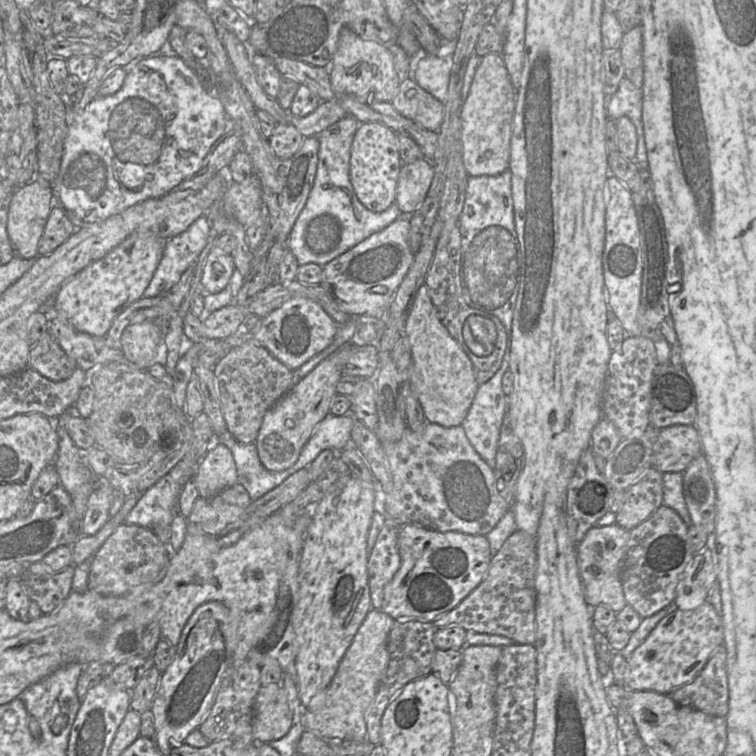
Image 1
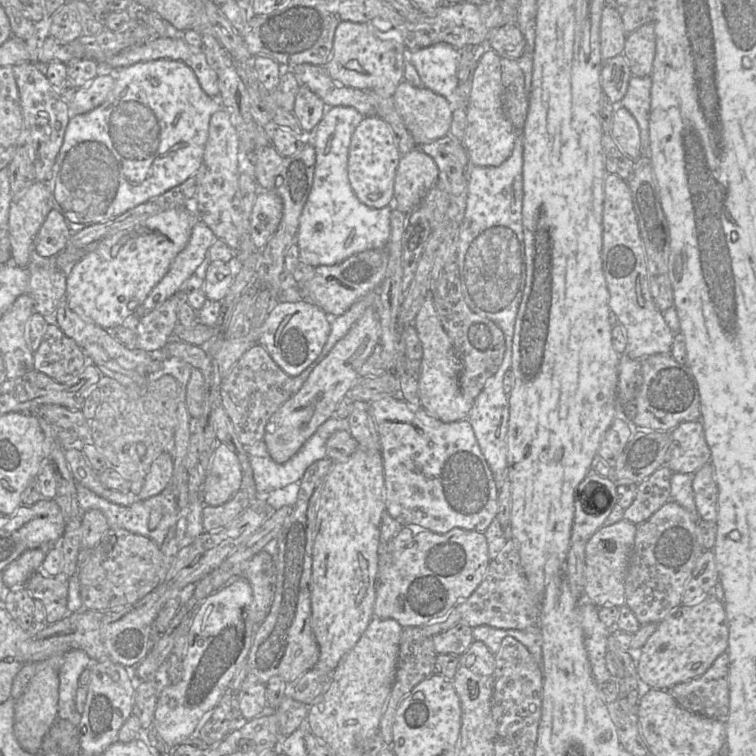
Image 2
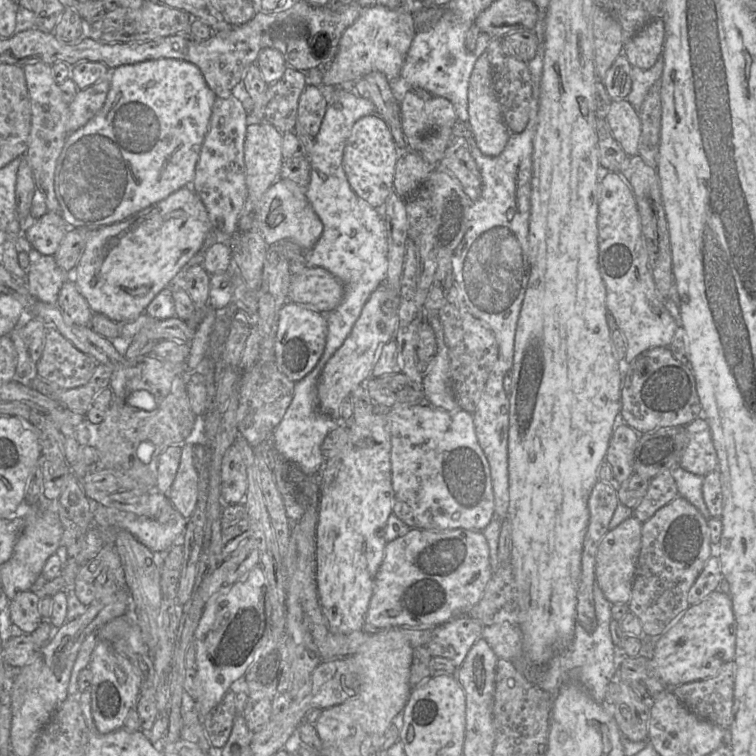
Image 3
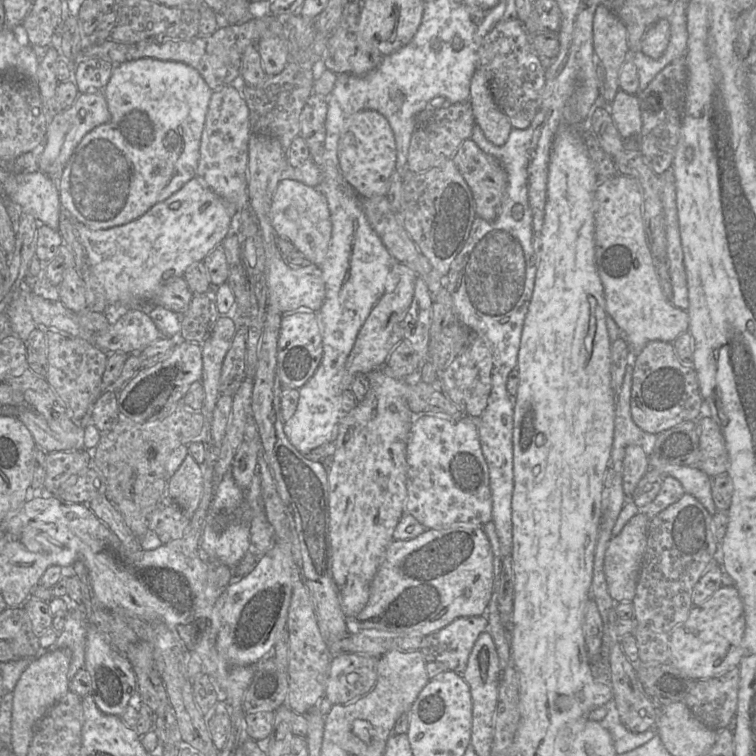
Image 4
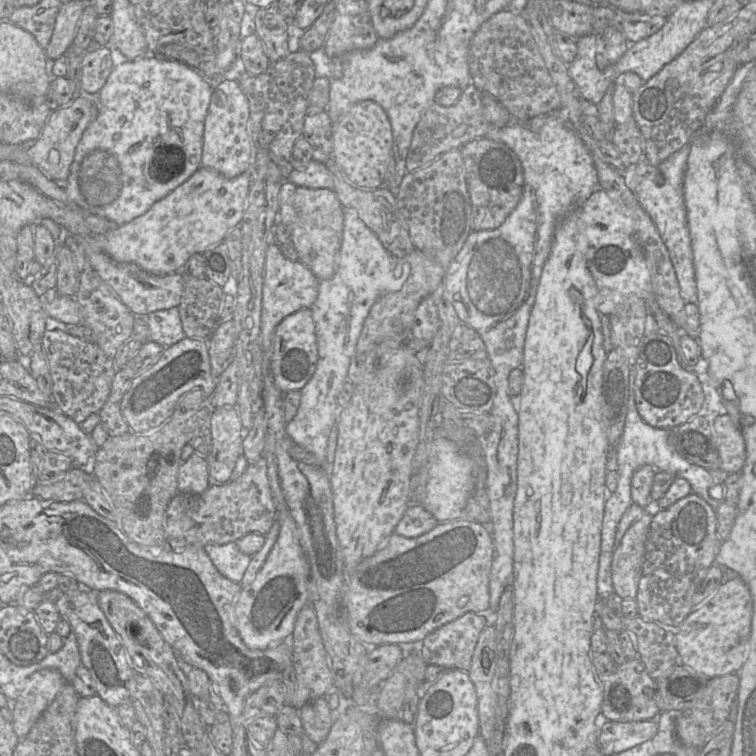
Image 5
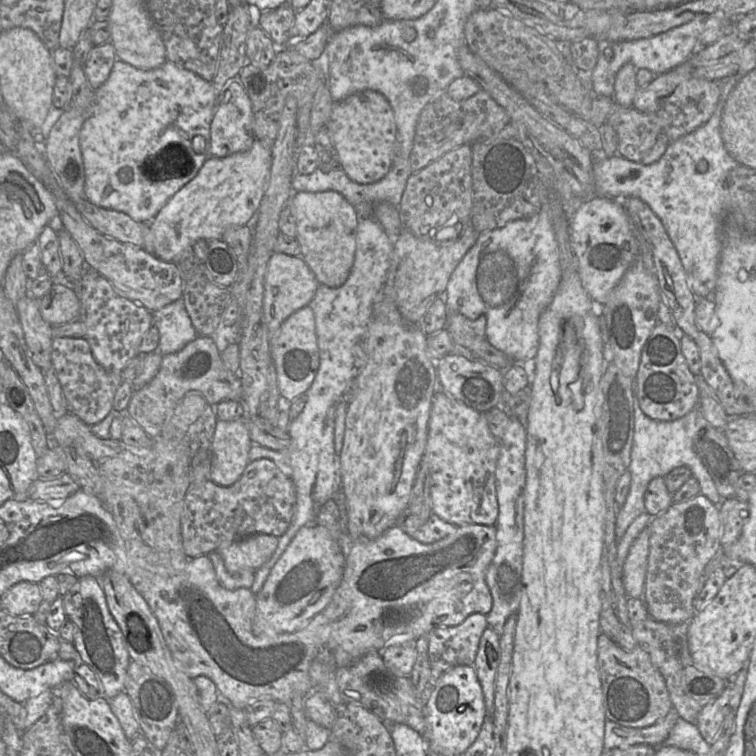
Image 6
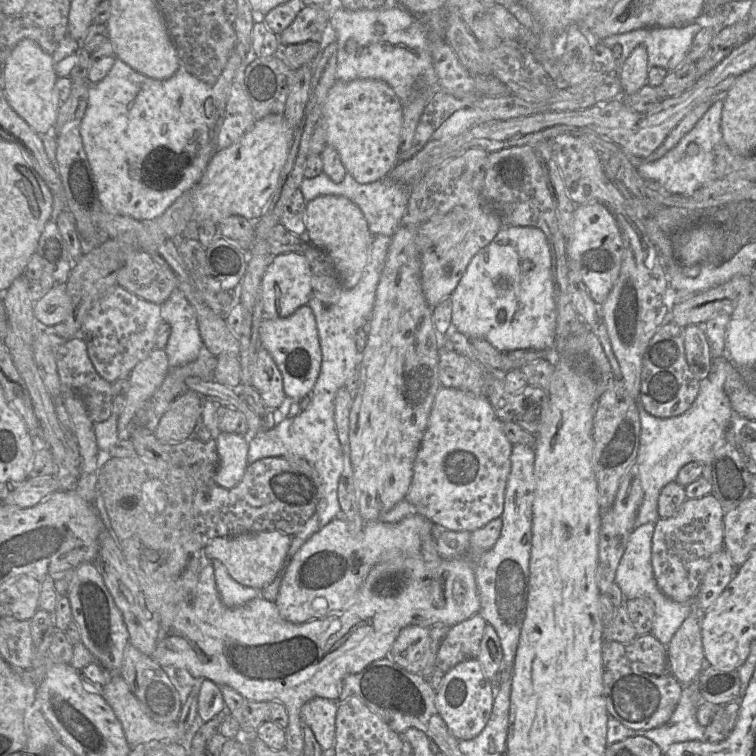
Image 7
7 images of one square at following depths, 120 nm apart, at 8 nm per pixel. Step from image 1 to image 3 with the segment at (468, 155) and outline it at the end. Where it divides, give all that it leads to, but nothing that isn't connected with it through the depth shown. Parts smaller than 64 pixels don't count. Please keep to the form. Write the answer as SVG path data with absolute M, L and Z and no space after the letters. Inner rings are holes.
M486 51L476 61L468 87L468 125L473 133L476 144L482 154L495 157L505 149L511 132L504 117L493 87L493 74Z

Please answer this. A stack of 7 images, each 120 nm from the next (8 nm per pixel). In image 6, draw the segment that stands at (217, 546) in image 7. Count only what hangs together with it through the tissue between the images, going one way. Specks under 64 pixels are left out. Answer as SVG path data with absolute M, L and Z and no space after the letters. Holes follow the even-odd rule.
M257 533L219 547L217 551L223 558L227 571L232 575L244 570L256 571L266 563L275 552L279 537Z

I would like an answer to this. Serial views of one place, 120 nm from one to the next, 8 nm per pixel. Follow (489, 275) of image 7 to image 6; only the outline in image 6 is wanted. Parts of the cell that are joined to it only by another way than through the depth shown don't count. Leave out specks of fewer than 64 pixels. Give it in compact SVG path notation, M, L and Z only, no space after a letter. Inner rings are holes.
M548 197L536 214L510 221L501 228L479 232L476 242L457 264L445 291L438 298L445 301L449 312L458 312L470 320L484 316L486 340L505 353L512 364L530 364L534 362L539 347L539 317L551 302L561 276L559 248Z

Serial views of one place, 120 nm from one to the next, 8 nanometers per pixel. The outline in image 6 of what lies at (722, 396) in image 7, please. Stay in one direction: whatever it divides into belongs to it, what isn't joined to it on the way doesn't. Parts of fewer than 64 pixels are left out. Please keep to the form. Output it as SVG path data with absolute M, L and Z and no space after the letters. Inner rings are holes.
M633 380L632 384L632 400L634 408L634 434L628 467L628 471L631 474L631 483L626 500L618 508L616 515L615 540L617 543L633 520L646 512L644 496L649 482L655 477L664 477L676 467L688 467L692 472L692 477L696 478L699 482L700 493L705 495L710 501L718 506L723 501L710 474L693 449L693 437L699 426L706 421L700 407L698 405L695 406L686 415L675 420L661 421L652 419L641 410L635 380Z

